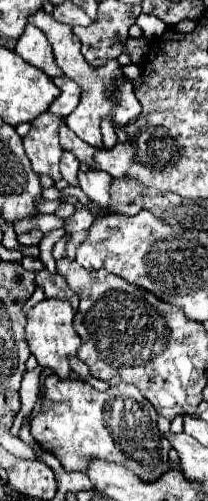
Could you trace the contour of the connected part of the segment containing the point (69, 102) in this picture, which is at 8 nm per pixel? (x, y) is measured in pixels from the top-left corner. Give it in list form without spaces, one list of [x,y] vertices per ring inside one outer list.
[[[66,75],[54,77],[52,81],[56,83],[56,87],[58,87],[62,93],[60,93],[60,97],[48,107],[48,111],[50,111],[50,113],[56,113],[56,115],[62,115],[62,117],[68,117],[68,115],[76,109],[78,101],[80,101],[80,87],[78,87],[70,77],[66,77]]]

